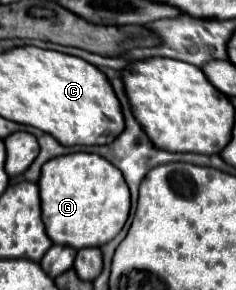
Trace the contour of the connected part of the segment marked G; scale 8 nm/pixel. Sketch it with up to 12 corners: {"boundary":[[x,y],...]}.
{"boundary":[[98,154],[48,160],[46,234],[104,246],[130,214],[122,172]]}

